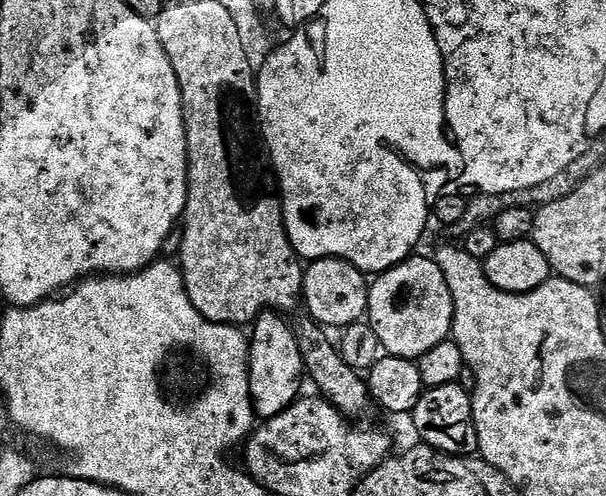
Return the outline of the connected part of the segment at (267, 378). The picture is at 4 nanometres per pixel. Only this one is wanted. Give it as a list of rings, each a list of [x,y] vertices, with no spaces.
[[[267,310],[264,311],[259,315],[257,319],[255,319],[254,325],[255,328],[254,330],[250,332],[250,343],[249,343],[249,386],[251,388],[251,396],[253,399],[253,411],[255,412],[255,415],[260,419],[261,421],[264,422],[269,422],[278,417],[281,412],[286,411],[295,403],[298,399],[299,396],[301,395],[301,388],[302,388],[302,376],[303,380],[306,374],[305,371],[305,353],[302,352],[298,338],[297,338],[297,333],[295,332],[295,329],[292,327],[290,328],[278,315],[279,313],[276,313],[275,311],[272,310]]]

